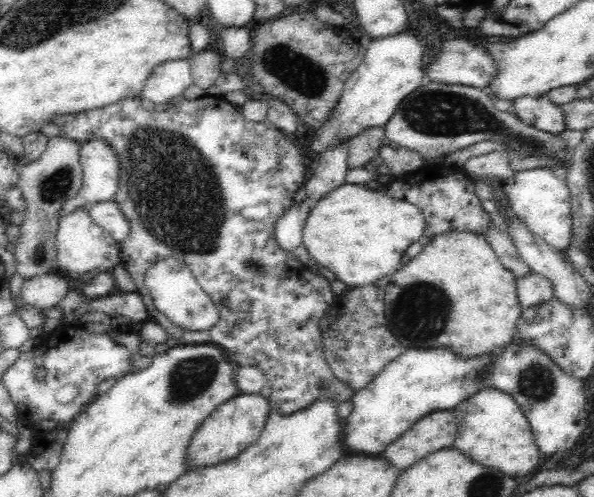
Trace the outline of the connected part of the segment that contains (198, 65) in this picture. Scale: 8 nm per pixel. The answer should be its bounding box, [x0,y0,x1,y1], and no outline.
[188,50,223,91]

